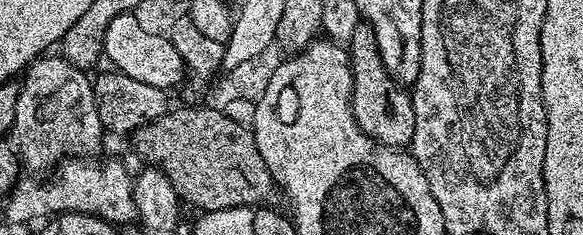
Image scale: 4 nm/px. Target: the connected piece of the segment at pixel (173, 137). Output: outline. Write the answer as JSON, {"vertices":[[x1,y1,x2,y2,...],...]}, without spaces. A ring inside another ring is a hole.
{"vertices":[[206,106,207,108,177,108,166,111,155,122,147,126,139,126,131,134,133,148,145,159,146,165,163,170,175,186,178,196,186,205,201,208,202,213,228,208,248,208,265,206,275,193,275,185,271,178,271,170,267,170,267,162,263,162,263,154,259,154,259,146,255,146,255,138,250,125,235,122,224,110]]}

